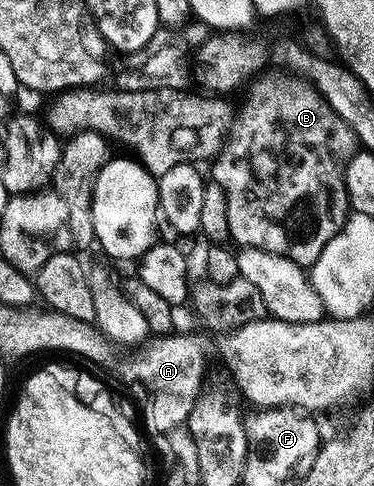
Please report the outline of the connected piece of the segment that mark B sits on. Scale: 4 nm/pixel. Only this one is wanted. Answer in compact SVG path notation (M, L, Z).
M294 71L287 73L265 73L260 72L258 76L250 82L251 90L247 93L247 98L243 101L243 106L239 109L239 114L234 114L230 122L227 134L219 152L213 158L211 173L214 184L220 185L225 191L227 200L227 210L229 211L229 231L231 232L230 240L239 247L250 247L252 249L267 249L270 253L276 253L282 257L288 257L291 261L297 262L298 265L310 267L325 251L325 243L333 239L342 229L349 216L349 202L347 199L347 184L345 183L345 171L347 170L347 160L357 152L357 138L355 132L329 107L329 103L324 99L319 90L307 80L306 77L300 77Z

